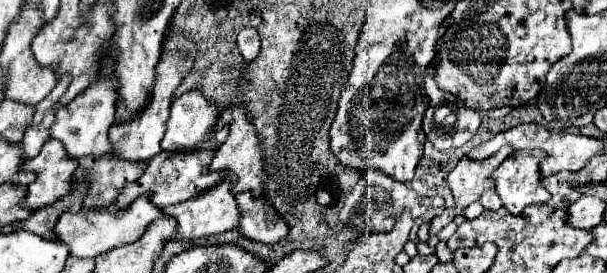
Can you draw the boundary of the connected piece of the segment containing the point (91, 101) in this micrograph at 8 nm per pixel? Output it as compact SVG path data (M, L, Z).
M101 67L101 77L77 97L77 101L71 101L65 109L59 109L55 115L55 123L49 127L49 137L59 139L65 147L65 155L69 159L79 157L99 157L109 153L109 139L107 131L113 125L113 81L109 81L109 69Z

